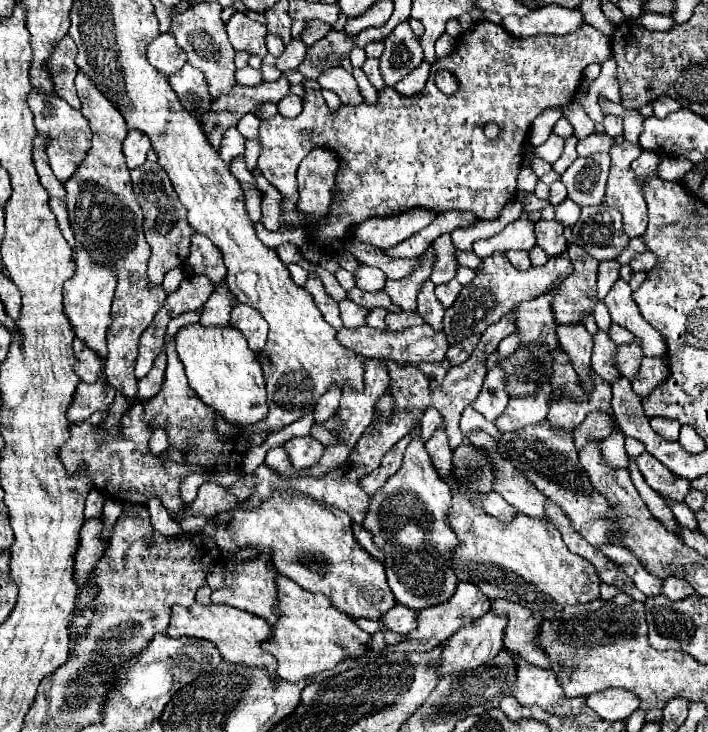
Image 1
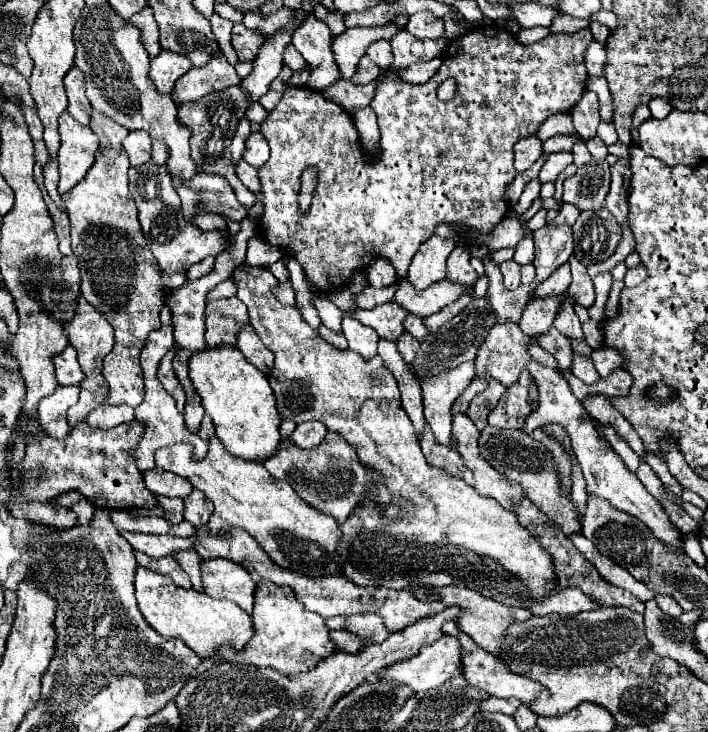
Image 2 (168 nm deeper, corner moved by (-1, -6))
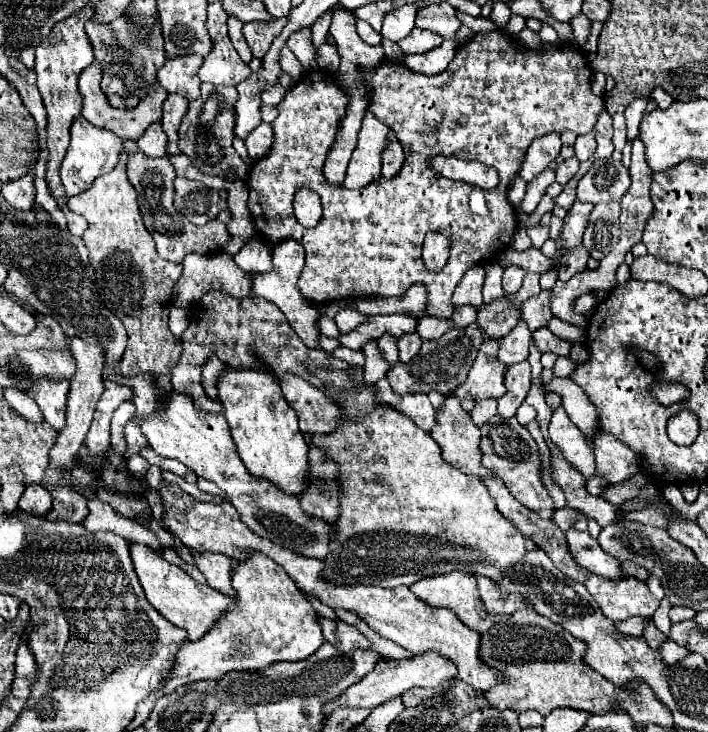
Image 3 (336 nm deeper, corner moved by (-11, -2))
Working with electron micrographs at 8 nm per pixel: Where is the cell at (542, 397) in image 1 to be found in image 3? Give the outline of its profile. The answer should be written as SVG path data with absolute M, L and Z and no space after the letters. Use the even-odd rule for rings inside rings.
M519 362L509 366L507 370L507 394L503 398L499 398L499 406L497 406L497 414L501 418L511 418L515 416L517 408L523 404L529 386L531 386L531 366L529 362Z

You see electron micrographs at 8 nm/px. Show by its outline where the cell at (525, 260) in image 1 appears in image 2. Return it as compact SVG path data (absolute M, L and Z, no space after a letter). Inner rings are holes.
M507 260L503 264L499 264L501 272L503 272L503 284L505 288L513 290L521 284L521 266L515 260Z

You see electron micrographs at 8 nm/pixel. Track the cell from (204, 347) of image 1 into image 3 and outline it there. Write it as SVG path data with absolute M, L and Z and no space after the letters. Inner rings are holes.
M255 366L253 368L227 368L221 374L217 386L219 386L219 402L223 404L223 414L227 418L231 438L233 438L237 452L239 452L243 464L247 466L247 470L255 476L269 478L283 492L299 496L305 486L303 478L307 476L307 442L303 440L303 434L299 430L295 410L291 410L291 406L285 402L285 398L281 394L277 378L269 370L261 370Z

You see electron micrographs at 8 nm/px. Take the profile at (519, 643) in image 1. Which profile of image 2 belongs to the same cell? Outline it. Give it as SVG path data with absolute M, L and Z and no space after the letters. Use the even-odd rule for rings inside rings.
M463 586L431 588L429 594L437 596L445 606L457 606L457 608L461 608L461 614L457 618L459 628L465 634L469 634L477 642L477 646L481 646L481 648L485 648L487 652L493 652L493 654L497 654L499 644L501 644L501 638L503 638L503 632L507 630L509 624L517 622L517 618L531 618L533 616L527 608L511 608L511 606L505 606L501 602L495 602L491 598L485 598L479 592L469 590L469 588L463 588Z

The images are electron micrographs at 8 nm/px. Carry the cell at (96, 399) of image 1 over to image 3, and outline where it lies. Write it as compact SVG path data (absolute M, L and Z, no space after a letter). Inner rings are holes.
M35 382L33 388L27 392L41 408L43 418L51 424L57 432L65 426L65 410L67 410L67 394L69 382Z

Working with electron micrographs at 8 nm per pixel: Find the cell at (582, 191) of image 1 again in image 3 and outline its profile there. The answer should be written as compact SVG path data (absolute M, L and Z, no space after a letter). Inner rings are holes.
M597 158L591 170L579 180L577 200L581 202L613 202L629 190L629 170L613 158Z

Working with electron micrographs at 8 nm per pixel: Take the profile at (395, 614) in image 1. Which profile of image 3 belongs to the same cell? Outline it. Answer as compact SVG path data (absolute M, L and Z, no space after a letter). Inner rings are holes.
M337 622L337 636L339 636L337 648L343 650L343 652L351 652L351 650L357 650L357 648L371 646L369 640L355 626L345 624L345 622Z

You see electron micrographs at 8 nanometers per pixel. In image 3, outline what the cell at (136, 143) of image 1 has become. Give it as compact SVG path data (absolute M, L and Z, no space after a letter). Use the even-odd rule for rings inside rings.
M161 122L151 124L143 136L137 140L139 142L139 150L143 150L145 156L149 158L157 158L157 156L165 156L165 144L167 144L167 136L163 132Z

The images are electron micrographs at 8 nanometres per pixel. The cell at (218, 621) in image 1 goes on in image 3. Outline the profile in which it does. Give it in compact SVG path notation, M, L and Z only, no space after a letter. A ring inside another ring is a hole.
M131 544L133 554L133 566L139 576L139 582L145 590L145 596L149 604L171 624L187 630L189 640L203 638L227 612L227 606L235 602L235 598L219 594L211 590L207 584L197 584L191 576L187 576L179 566L173 566L161 558L159 552L143 546L143 544Z

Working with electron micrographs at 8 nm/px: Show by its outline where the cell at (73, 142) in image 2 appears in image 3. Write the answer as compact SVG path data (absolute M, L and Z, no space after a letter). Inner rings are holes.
M77 116L71 126L71 144L69 144L65 160L61 164L61 180L63 180L67 196L71 198L75 194L81 194L83 190L87 190L87 186L91 186L91 182L97 176L111 172L117 164L117 156L119 156L121 148L123 148L121 138L117 134L113 134L105 128L93 126L83 116Z

